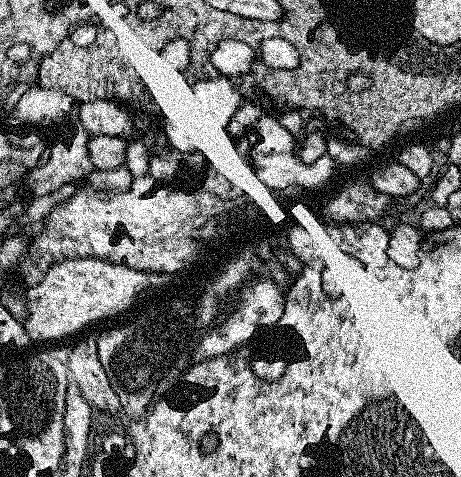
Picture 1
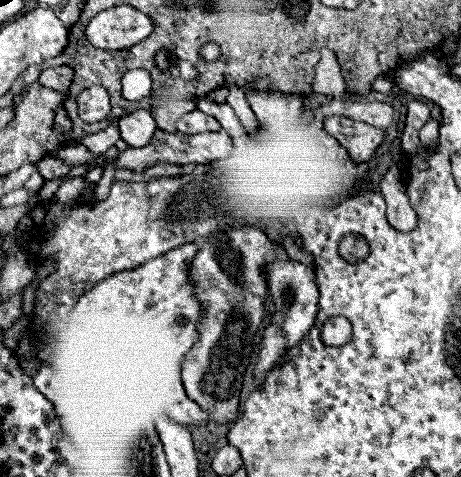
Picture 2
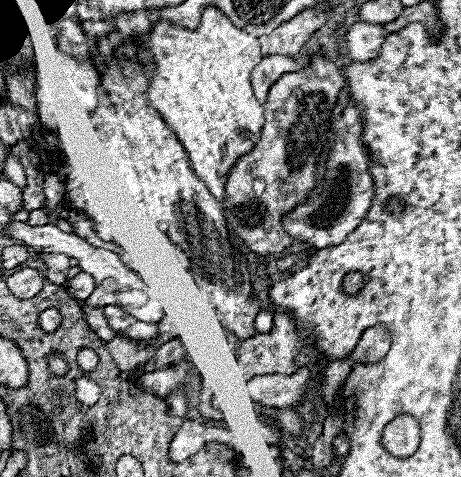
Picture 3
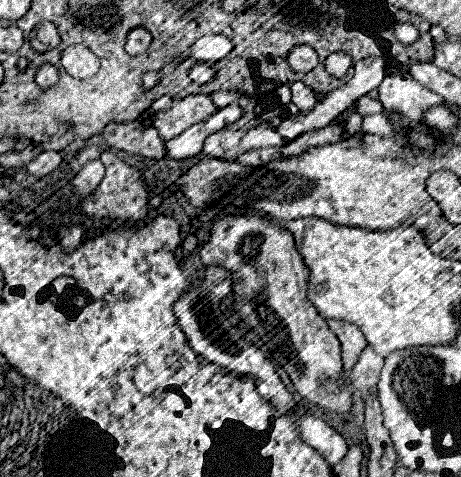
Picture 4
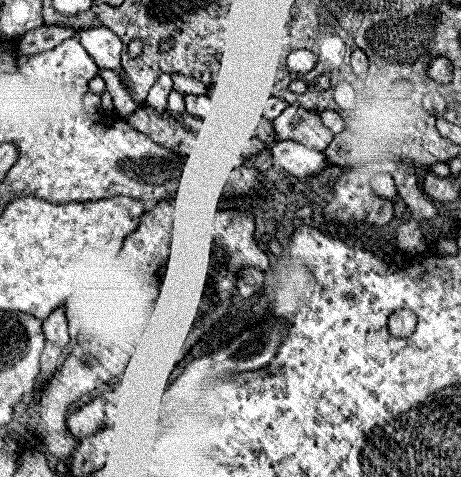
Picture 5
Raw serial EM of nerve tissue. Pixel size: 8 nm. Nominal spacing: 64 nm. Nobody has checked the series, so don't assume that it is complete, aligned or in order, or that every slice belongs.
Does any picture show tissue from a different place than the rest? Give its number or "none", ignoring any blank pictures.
none

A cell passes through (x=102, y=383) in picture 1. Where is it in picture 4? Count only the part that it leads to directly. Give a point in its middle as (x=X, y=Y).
(x=353, y=343)

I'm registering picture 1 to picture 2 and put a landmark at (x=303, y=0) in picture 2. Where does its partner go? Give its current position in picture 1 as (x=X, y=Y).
(x=445, y=75)

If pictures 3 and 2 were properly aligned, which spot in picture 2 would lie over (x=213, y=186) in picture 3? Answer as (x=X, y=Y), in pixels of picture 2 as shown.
(x=171, y=254)

